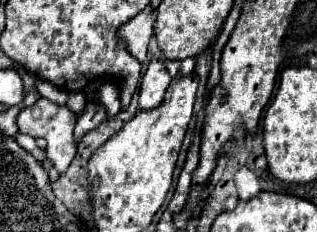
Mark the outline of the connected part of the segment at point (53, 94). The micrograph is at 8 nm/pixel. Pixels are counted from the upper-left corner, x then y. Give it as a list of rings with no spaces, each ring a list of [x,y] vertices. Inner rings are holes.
[[[36,81],[36,89],[38,89],[38,93],[40,93],[42,97],[54,101],[56,105],[66,105],[68,93],[62,91],[62,89],[58,89],[58,87],[54,87],[54,85],[50,85],[48,81]]]

